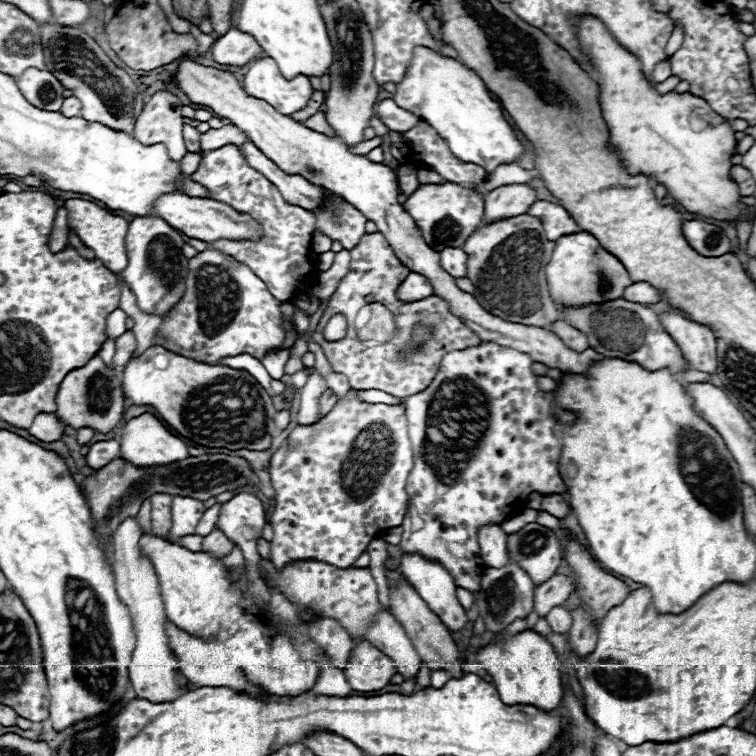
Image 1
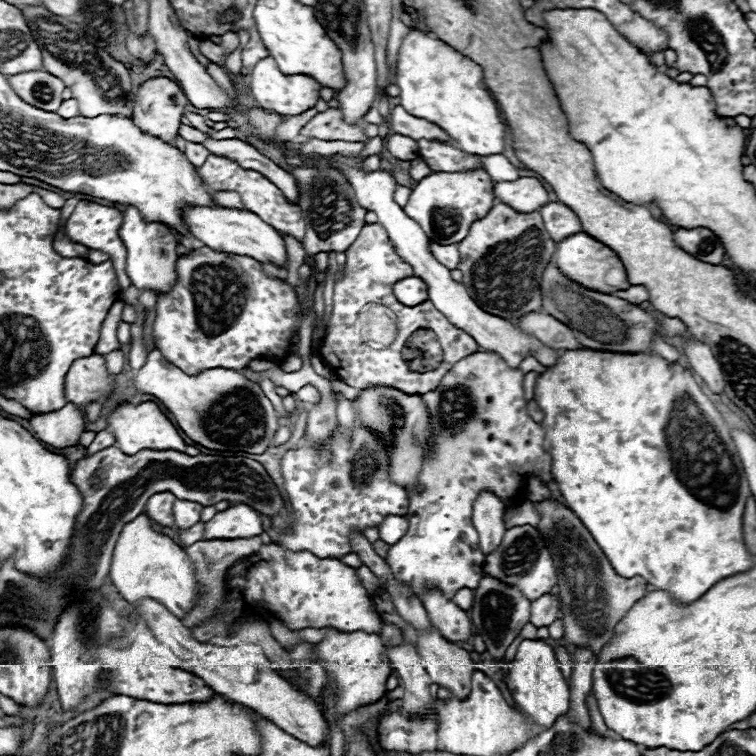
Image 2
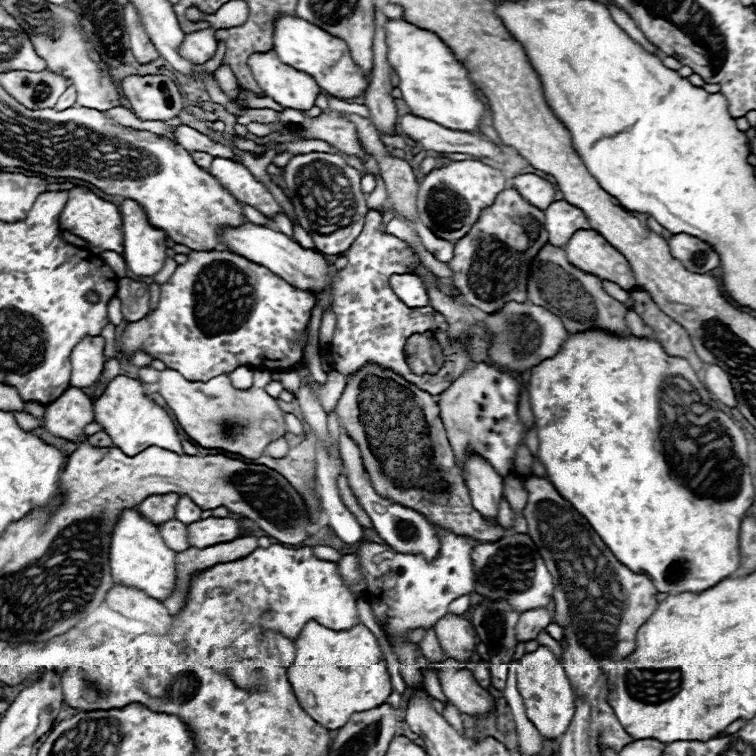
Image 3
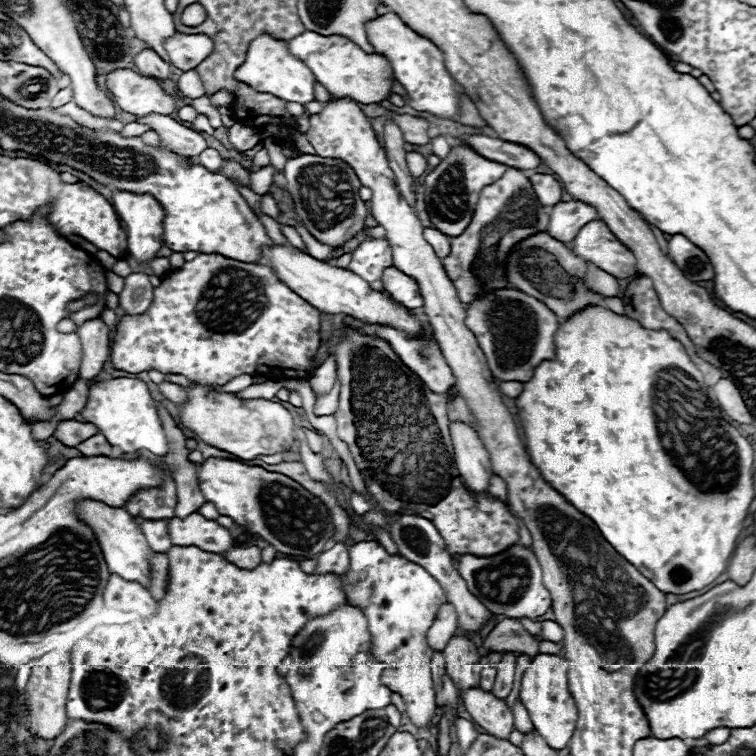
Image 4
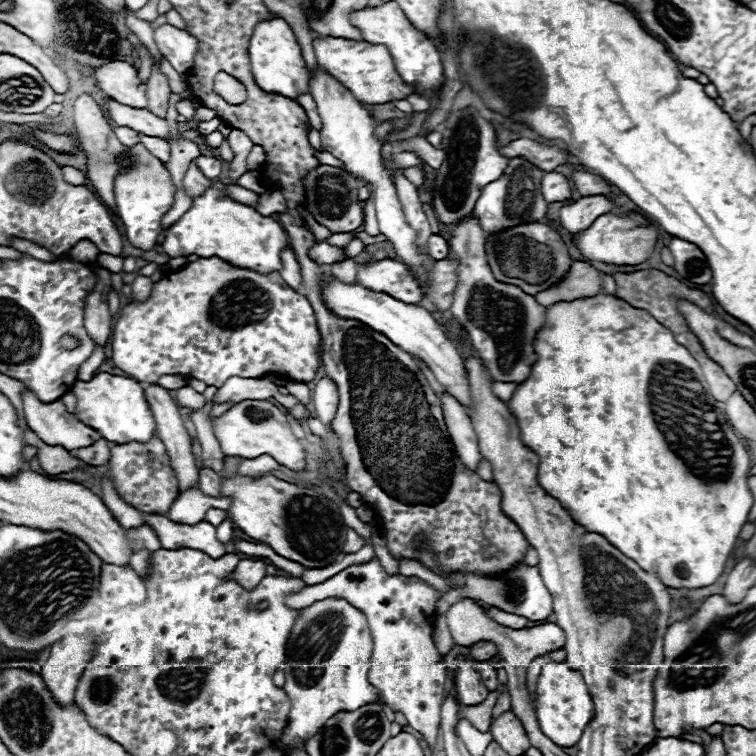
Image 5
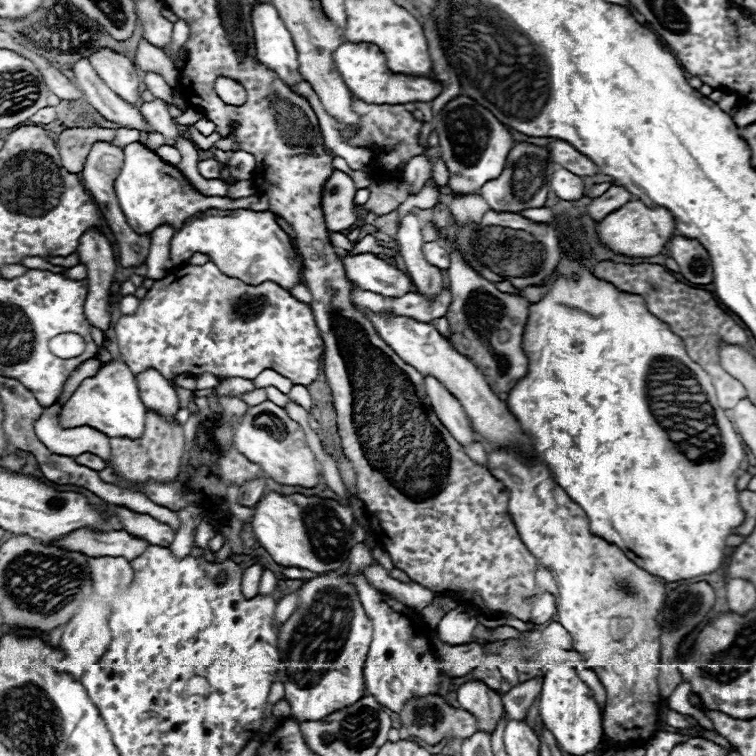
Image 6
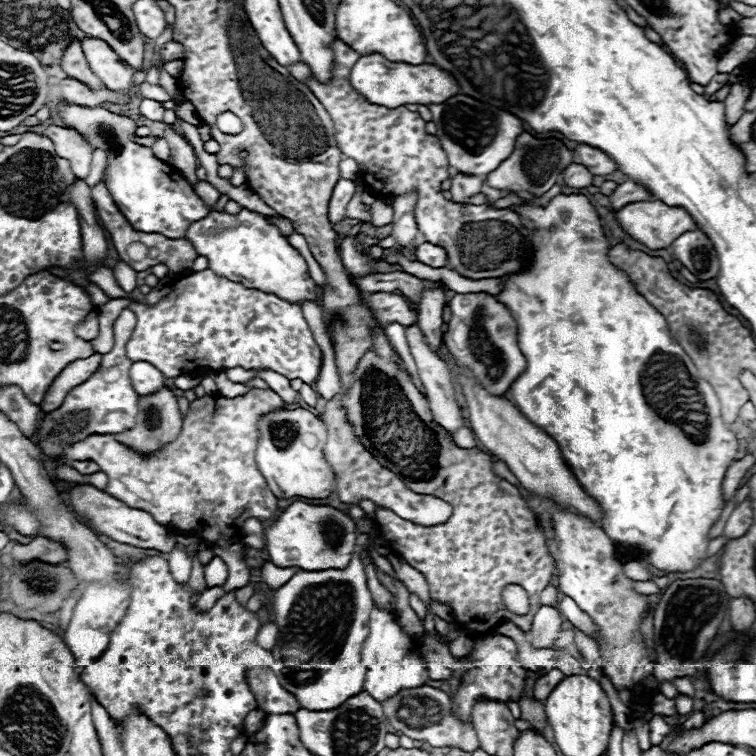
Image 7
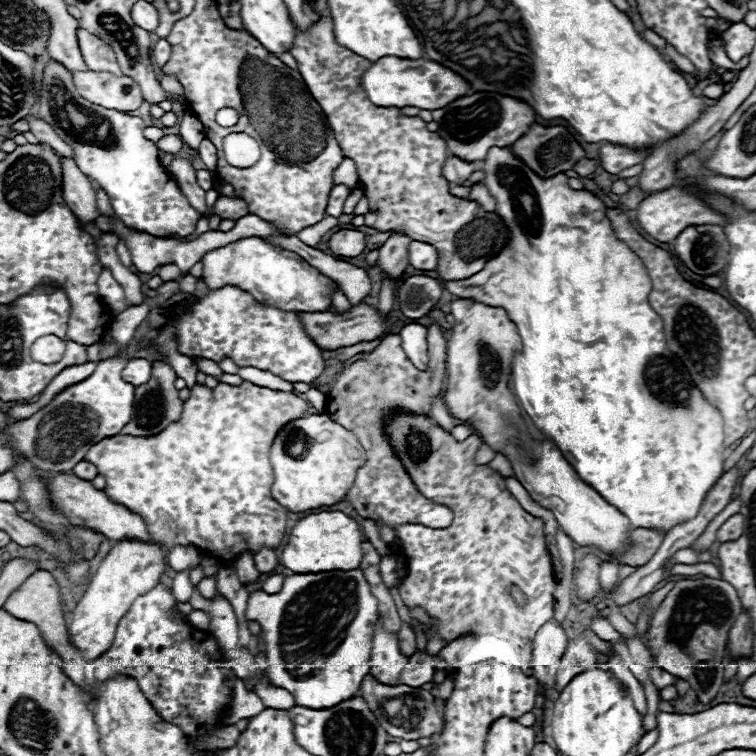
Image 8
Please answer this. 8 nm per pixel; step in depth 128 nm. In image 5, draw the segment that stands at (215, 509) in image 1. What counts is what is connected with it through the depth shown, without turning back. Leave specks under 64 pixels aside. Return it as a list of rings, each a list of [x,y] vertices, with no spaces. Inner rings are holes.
[[[142,526],[138,530],[128,530],[128,538],[130,538],[130,544],[132,544],[132,550],[138,550],[138,548],[148,548],[148,550],[160,550],[162,544],[156,536],[156,532],[150,528],[150,526]]]

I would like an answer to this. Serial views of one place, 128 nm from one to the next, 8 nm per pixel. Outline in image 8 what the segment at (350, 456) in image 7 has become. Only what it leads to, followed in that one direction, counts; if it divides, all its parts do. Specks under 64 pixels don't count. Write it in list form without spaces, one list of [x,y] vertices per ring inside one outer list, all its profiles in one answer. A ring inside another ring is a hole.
[[[432,322],[428,326],[428,354],[430,354],[430,368],[428,372],[420,372],[414,364],[390,364],[390,336],[386,336],[376,350],[366,360],[356,360],[354,364],[346,366],[338,380],[334,382],[332,390],[326,394],[326,414],[350,430],[362,448],[366,450],[366,462],[358,468],[354,484],[346,494],[346,502],[364,516],[374,518],[378,516],[388,526],[398,524],[422,524],[428,528],[446,528],[454,520],[454,512],[446,506],[440,506],[428,498],[424,498],[408,474],[404,472],[398,458],[392,454],[388,442],[382,438],[382,416],[398,406],[406,410],[422,410],[430,412],[430,394],[438,394],[442,390],[442,382],[446,376],[446,338],[438,326]]]

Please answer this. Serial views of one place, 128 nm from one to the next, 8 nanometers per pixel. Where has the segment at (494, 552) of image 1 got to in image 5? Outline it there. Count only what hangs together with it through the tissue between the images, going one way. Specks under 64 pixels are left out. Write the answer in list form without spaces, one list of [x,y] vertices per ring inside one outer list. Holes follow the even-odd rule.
[[[438,394],[438,396],[442,400],[442,410],[444,410],[444,420],[446,420],[446,426],[448,426],[448,434],[452,438],[452,444],[458,452],[460,462],[468,470],[476,472],[476,468],[482,460],[482,454],[480,454],[480,448],[478,448],[476,432],[472,430],[472,422],[470,422],[466,410],[450,394]]]

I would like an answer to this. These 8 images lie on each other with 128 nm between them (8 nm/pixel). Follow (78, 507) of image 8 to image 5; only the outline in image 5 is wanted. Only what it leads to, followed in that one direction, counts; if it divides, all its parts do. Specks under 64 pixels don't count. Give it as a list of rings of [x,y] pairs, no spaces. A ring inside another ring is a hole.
[[[148,514],[144,516],[144,524],[150,524],[156,530],[160,544],[168,550],[194,548],[206,552],[212,558],[220,558],[226,554],[224,544],[218,542],[216,538],[216,528],[206,520],[190,526],[190,524],[172,522],[160,514]]]

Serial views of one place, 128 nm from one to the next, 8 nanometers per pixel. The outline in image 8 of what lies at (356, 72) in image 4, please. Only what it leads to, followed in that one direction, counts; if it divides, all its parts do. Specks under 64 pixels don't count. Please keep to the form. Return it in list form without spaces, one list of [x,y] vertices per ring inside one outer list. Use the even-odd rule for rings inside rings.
[[[386,56],[380,58],[378,62],[372,62],[372,66],[362,74],[362,88],[368,94],[370,102],[376,106],[384,106],[384,108],[416,106],[422,110],[436,110],[470,92],[470,86],[468,82],[464,82],[464,78],[452,74],[452,70],[440,66],[438,62],[424,60],[424,58],[408,60],[396,56]]]

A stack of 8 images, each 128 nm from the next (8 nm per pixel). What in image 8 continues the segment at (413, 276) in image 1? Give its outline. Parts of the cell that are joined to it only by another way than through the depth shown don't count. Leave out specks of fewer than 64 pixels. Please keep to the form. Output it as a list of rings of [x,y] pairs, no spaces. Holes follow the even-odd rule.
[[[338,230],[336,234],[330,236],[328,246],[338,256],[356,258],[358,254],[364,252],[366,242],[364,242],[364,234],[358,230]]]

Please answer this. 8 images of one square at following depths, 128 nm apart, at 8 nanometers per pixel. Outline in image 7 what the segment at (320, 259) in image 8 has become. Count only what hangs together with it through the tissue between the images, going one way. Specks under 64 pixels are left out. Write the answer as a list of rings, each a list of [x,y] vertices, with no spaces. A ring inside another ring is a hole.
[[[390,272],[390,274],[376,274],[376,276],[368,276],[368,278],[354,278],[350,274],[352,282],[358,284],[360,292],[376,292],[376,290],[384,290],[384,292],[400,292],[404,294],[414,306],[420,302],[420,290],[432,284],[444,286],[442,282],[430,282],[430,280],[420,280],[412,274],[406,272]]]

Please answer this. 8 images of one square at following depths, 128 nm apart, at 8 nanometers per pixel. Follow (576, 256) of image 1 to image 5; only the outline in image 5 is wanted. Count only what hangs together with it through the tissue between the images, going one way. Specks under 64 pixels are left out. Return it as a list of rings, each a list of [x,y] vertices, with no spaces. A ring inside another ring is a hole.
[[[602,214],[600,218],[596,218],[596,222],[592,222],[592,226],[588,226],[588,230],[582,230],[576,238],[578,250],[584,258],[588,260],[596,260],[596,262],[604,262],[604,264],[628,264],[628,266],[636,266],[640,262],[644,262],[650,252],[654,250],[656,244],[656,230],[652,226],[648,226],[648,222],[640,216],[640,214],[624,214],[624,216],[614,216],[614,214]]]

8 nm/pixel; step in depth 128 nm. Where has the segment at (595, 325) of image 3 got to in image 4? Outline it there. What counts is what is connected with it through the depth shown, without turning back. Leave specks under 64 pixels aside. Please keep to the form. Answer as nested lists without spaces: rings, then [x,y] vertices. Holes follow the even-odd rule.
[[[548,232],[534,234],[532,238],[526,238],[520,246],[516,246],[516,250],[512,250],[508,258],[506,274],[512,288],[544,302],[560,320],[566,320],[588,306],[602,306],[604,302],[604,296],[594,294],[584,286],[586,262],[574,256],[564,242],[558,242]]]

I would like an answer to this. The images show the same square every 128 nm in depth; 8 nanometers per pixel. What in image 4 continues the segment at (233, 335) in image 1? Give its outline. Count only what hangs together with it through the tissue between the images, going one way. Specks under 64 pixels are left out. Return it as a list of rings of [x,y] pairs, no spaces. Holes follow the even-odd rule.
[[[198,254],[194,260],[190,262],[184,262],[178,270],[170,272],[162,284],[158,288],[154,288],[154,300],[152,300],[152,306],[132,318],[132,316],[122,316],[120,324],[116,326],[116,332],[114,332],[114,338],[112,338],[112,364],[114,368],[118,370],[126,370],[126,372],[144,372],[144,370],[158,370],[158,372],[174,372],[174,374],[182,374],[186,376],[188,380],[192,382],[216,382],[216,384],[226,384],[228,380],[232,380],[234,376],[246,372],[246,374],[252,374],[252,376],[266,376],[266,378],[306,378],[312,370],[314,370],[314,356],[318,352],[318,346],[320,346],[320,312],[308,304],[306,300],[302,300],[296,292],[292,292],[286,284],[282,284],[276,274],[264,266],[264,264],[256,264],[256,262],[240,262],[240,260],[232,260],[232,258],[226,258],[226,256],[220,256],[220,254]]]

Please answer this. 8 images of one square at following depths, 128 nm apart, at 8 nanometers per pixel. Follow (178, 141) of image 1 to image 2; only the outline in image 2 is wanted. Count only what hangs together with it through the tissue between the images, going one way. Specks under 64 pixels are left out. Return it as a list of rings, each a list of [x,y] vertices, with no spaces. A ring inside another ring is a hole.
[[[152,78],[152,80],[144,82],[134,96],[132,120],[144,134],[162,138],[164,142],[174,146],[174,138],[178,138],[178,128],[182,124],[180,118],[184,116],[186,104],[188,104],[188,100],[176,82],[172,82],[168,78]]]

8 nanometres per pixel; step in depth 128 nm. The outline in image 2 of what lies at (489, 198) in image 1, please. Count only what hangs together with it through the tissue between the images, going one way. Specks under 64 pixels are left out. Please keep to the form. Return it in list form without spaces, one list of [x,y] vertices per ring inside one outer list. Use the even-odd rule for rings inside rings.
[[[518,178],[516,182],[498,182],[494,186],[494,200],[504,202],[516,212],[534,212],[548,202],[548,194],[540,180]]]

